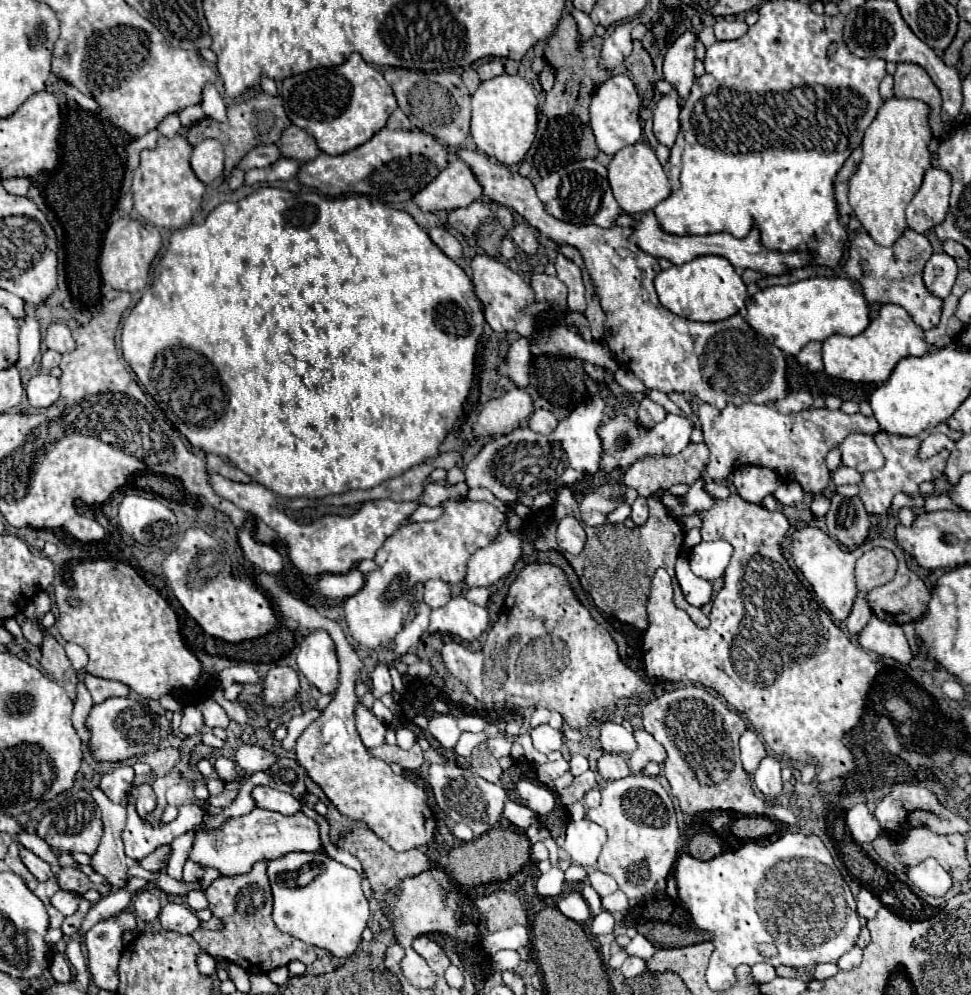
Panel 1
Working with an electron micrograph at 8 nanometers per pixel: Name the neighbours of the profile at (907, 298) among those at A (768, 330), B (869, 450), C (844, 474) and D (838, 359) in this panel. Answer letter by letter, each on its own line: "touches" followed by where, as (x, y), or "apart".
A: touches (861, 289)
B: apart
C: apart
D: touches (906, 312)

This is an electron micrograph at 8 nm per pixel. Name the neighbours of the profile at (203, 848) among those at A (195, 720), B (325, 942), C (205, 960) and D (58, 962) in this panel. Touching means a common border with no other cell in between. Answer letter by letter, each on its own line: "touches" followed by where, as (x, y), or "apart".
A: apart
B: touches (291, 852)
C: apart
D: apart

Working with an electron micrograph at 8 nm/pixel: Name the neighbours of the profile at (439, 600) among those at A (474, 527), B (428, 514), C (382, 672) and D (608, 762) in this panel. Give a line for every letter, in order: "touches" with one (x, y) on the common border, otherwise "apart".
A: touches (440, 580)
B: apart
C: apart
D: apart

